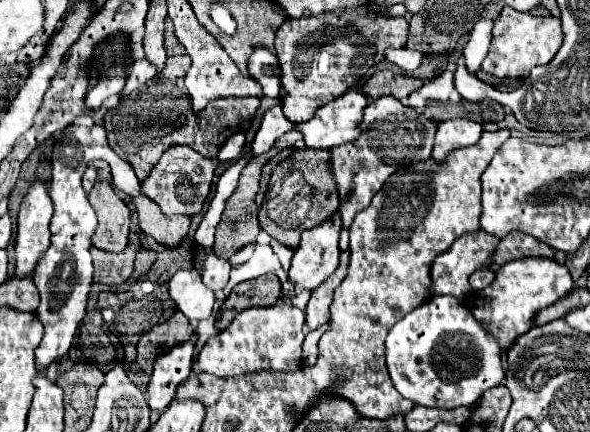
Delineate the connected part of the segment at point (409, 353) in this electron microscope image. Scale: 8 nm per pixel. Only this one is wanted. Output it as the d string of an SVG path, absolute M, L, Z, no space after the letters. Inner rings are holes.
M454 296L432 298L394 324L386 336L386 366L404 398L444 410L472 406L484 390L504 378L498 338Z

